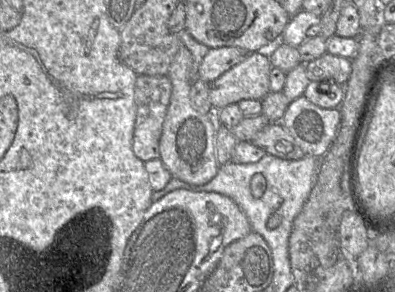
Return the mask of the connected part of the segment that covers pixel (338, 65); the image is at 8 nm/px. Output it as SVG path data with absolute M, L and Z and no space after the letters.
M325 53L305 64L306 76L310 81L333 81L345 86L351 74L351 60Z

